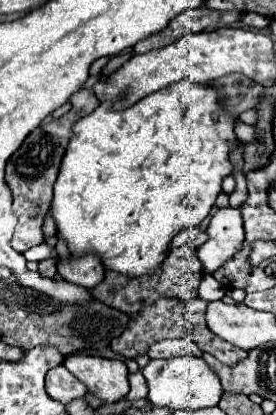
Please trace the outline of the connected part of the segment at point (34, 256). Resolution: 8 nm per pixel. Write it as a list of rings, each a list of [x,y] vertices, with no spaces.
[[[40,243],[40,245],[32,247],[32,249],[28,249],[28,251],[24,253],[24,257],[26,257],[26,261],[34,261],[34,263],[38,263],[38,261],[48,259],[48,257],[54,257],[54,259],[56,259],[58,255],[56,255],[56,249],[48,247],[46,243]]]

